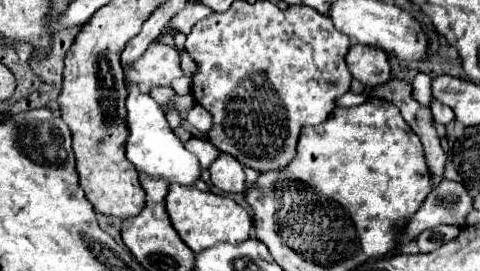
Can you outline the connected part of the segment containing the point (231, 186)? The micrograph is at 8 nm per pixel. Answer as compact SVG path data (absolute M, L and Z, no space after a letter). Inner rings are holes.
M220 153L220 157L210 165L210 179L222 193L242 193L246 183L242 163L230 153Z

